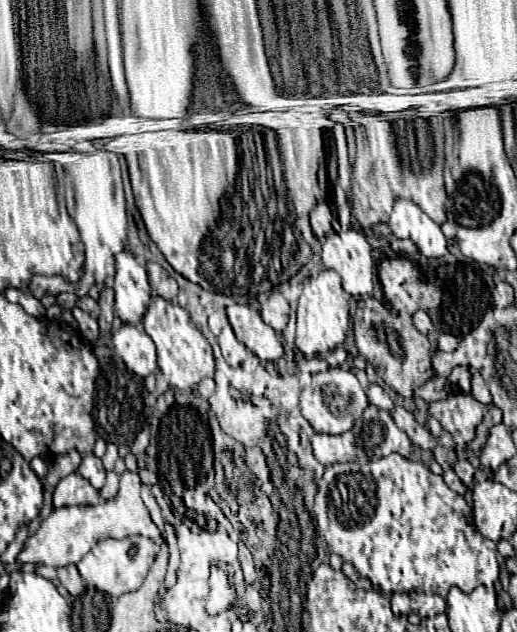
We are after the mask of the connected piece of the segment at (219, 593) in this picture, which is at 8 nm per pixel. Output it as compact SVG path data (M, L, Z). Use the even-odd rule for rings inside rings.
M211 568L209 586L211 586L209 598L207 598L207 612L209 614L219 614L221 610L227 610L227 608L233 608L237 614L245 614L245 610L241 610L235 604L237 594L233 588L229 588L227 576L219 568Z

